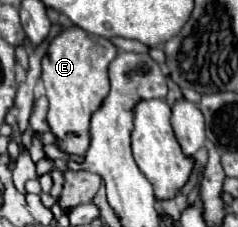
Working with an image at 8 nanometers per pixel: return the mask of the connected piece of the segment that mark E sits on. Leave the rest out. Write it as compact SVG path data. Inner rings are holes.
M71 26L63 28L51 40L47 54L41 60L41 78L49 100L47 122L51 132L59 138L57 146L67 154L83 156L89 148L89 116L97 110L97 104L101 104L105 92L109 92L107 66L111 64L113 56L117 56L117 48L111 40L89 34L79 26Z

